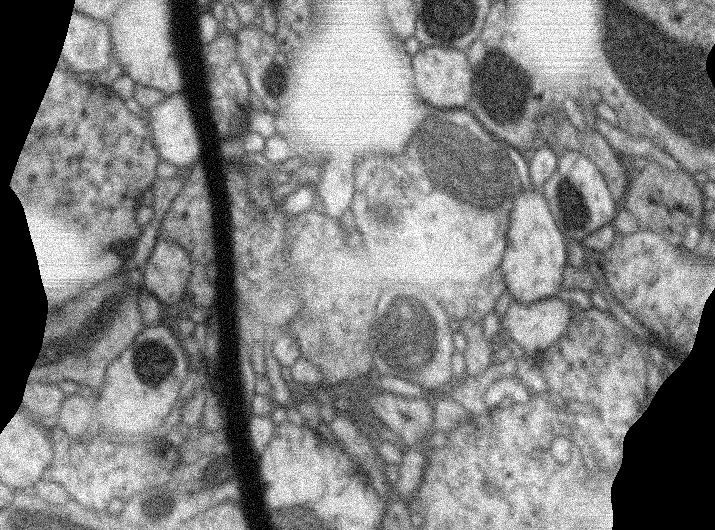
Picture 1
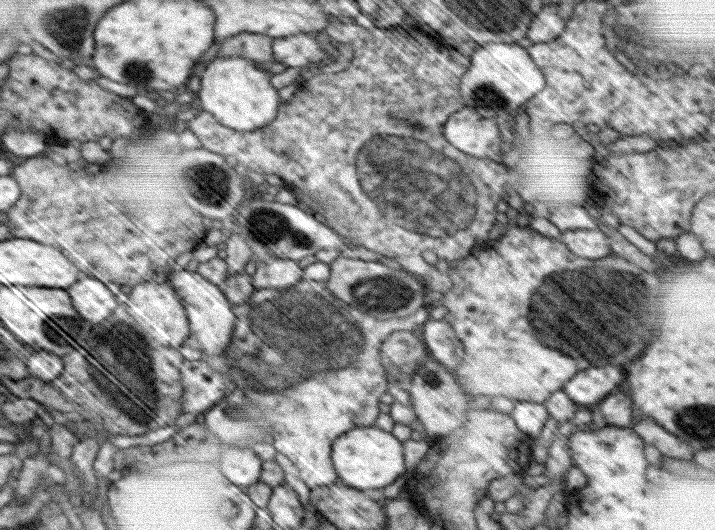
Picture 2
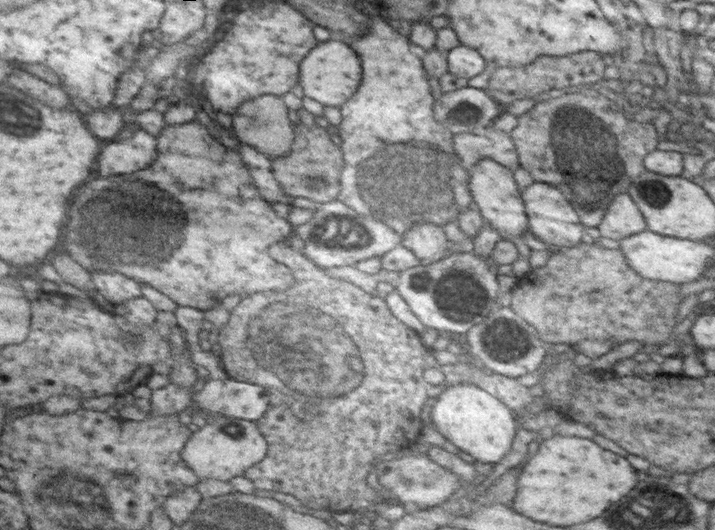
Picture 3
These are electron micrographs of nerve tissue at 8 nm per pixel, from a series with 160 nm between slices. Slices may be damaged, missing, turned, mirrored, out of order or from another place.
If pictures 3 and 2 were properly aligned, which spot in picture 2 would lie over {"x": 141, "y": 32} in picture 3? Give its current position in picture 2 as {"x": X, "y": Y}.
{"x": 564, "y": 505}

